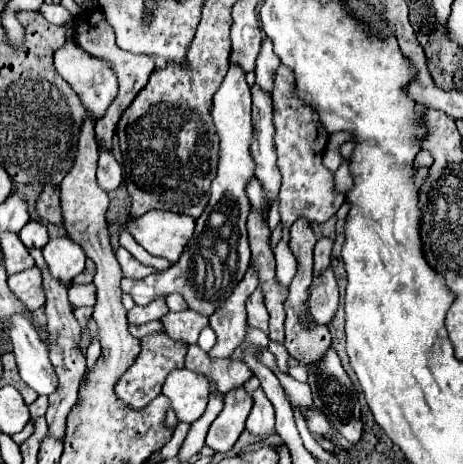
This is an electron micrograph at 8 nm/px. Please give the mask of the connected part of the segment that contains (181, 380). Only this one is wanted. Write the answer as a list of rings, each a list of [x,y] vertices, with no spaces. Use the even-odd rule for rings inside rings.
[[[174,370],[166,378],[162,394],[170,398],[172,410],[176,412],[180,422],[196,422],[208,404],[210,382],[206,376],[192,370]]]

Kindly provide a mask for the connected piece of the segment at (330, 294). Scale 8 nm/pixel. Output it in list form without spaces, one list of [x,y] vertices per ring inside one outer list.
[[[332,268],[320,272],[320,282],[314,284],[308,300],[310,312],[318,324],[328,324],[338,308],[338,284]]]

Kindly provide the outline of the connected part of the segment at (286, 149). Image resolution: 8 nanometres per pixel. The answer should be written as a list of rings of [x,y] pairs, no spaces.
[[[280,66],[274,76],[272,88],[272,106],[274,106],[274,148],[276,148],[276,166],[282,174],[280,188],[280,222],[282,222],[282,238],[276,246],[276,278],[282,286],[288,286],[296,274],[296,260],[292,258],[292,250],[288,246],[290,226],[298,218],[306,218],[310,224],[322,224],[336,214],[336,210],[344,204],[344,194],[334,190],[334,174],[322,166],[324,146],[328,144],[328,134],[318,126],[318,114],[302,104],[294,96],[294,76],[286,66]]]

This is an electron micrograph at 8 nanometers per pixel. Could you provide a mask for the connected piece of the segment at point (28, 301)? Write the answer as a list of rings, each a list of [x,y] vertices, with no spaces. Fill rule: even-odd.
[[[36,266],[8,276],[8,286],[16,294],[16,298],[26,304],[30,312],[36,312],[46,302],[42,288],[42,272]]]

